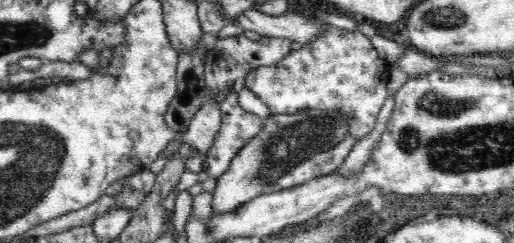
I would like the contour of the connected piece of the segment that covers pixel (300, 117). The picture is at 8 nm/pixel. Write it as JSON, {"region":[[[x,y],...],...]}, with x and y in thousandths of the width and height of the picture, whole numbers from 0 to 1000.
{"region":[[[599,449],[599,457],[576,465],[576,473],[531,469],[525,486],[514,490],[514,498],[514,531],[502,556],[494,556],[482,588],[475,588],[475,605],[451,654],[444,704],[420,733],[420,770],[414,786],[412,885],[409,885],[405,914],[416,881],[459,868],[469,844],[482,835],[482,827],[504,802],[543,786],[535,770],[535,745],[553,708],[568,695],[568,683],[582,675],[586,663],[607,646],[613,630],[650,605],[677,560],[679,490],[675,490],[673,473],[654,453]]]}

